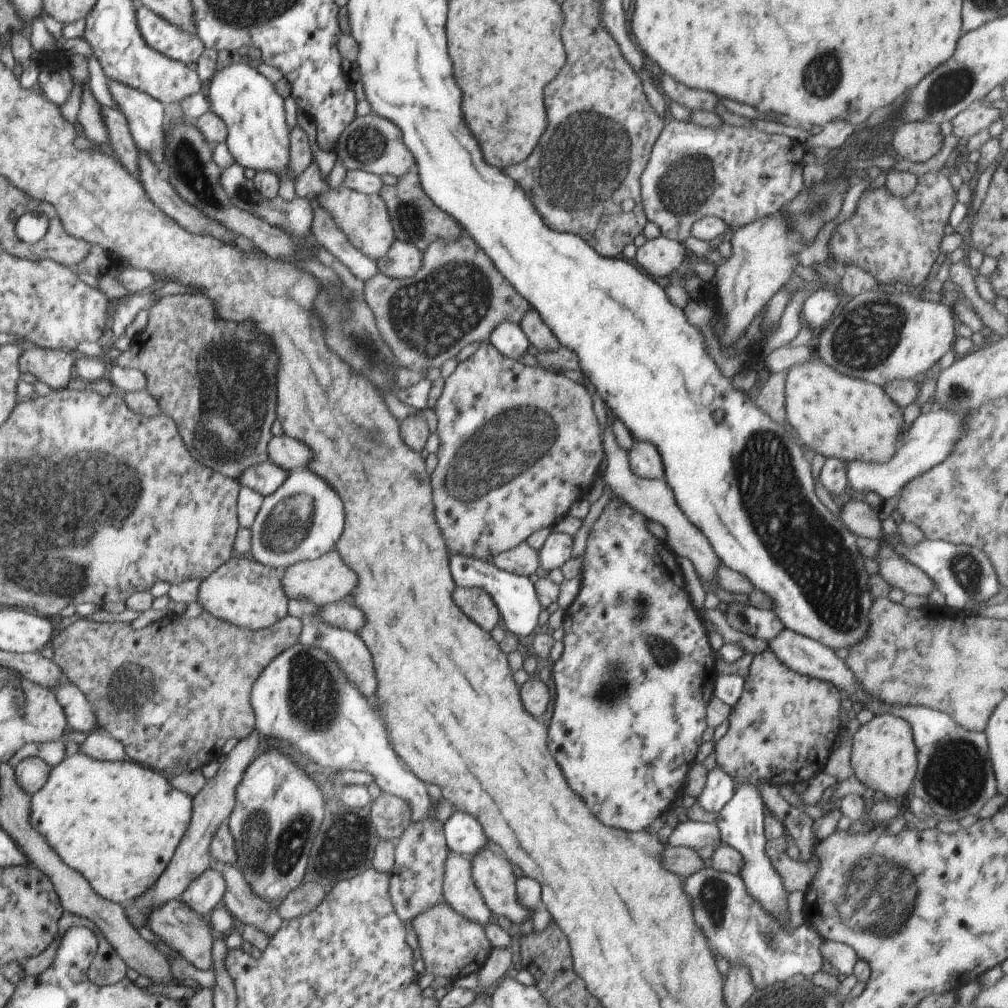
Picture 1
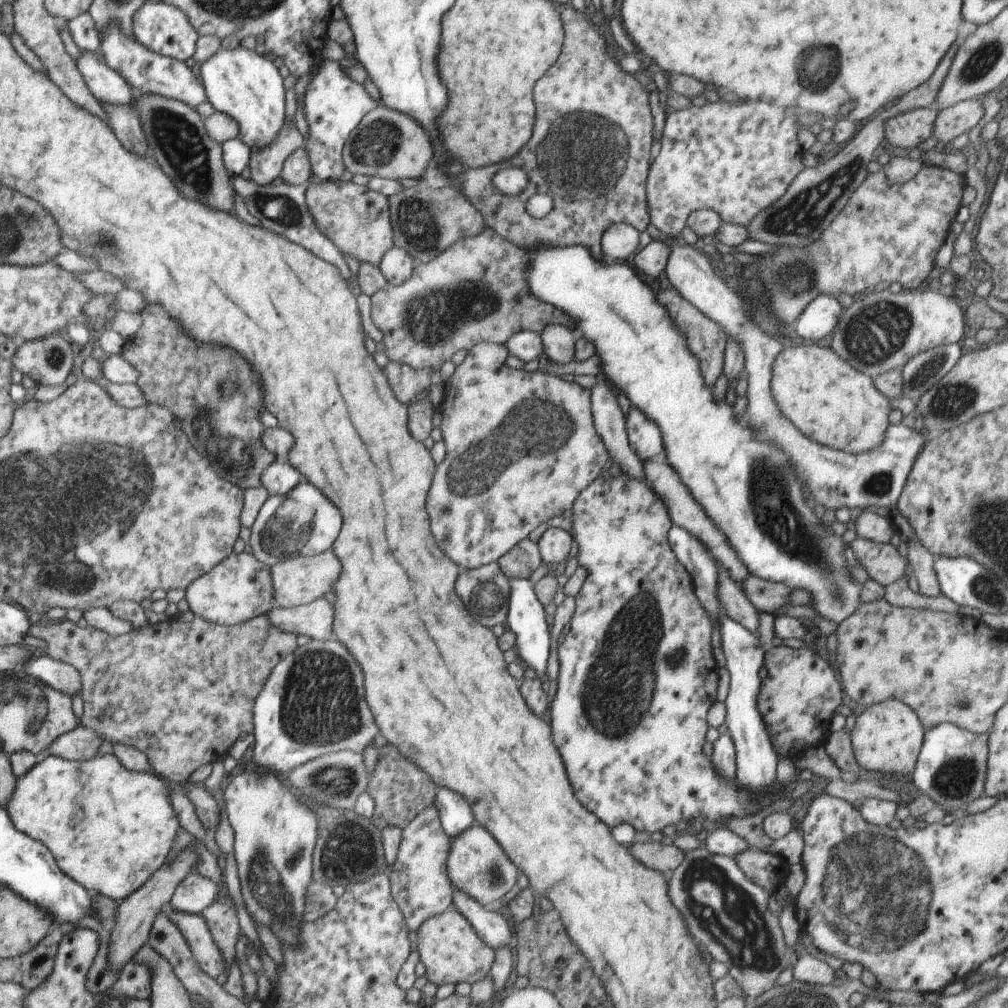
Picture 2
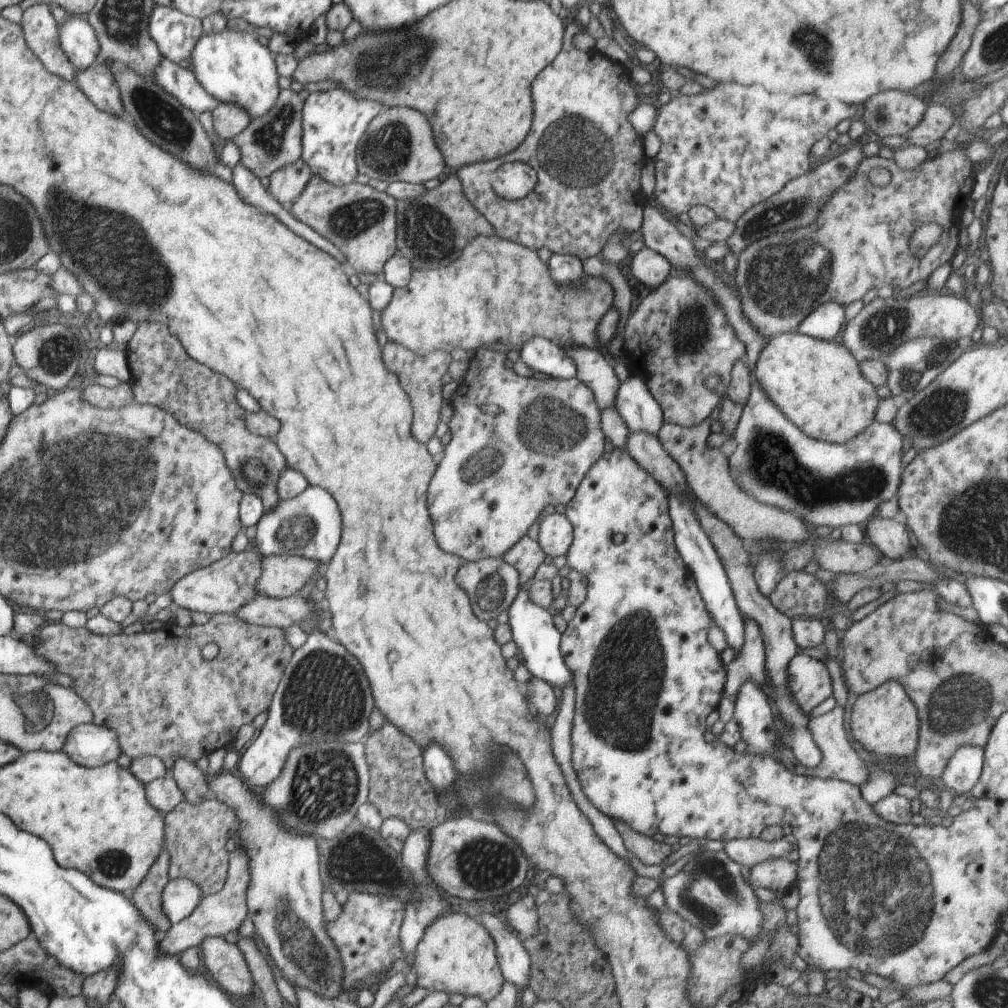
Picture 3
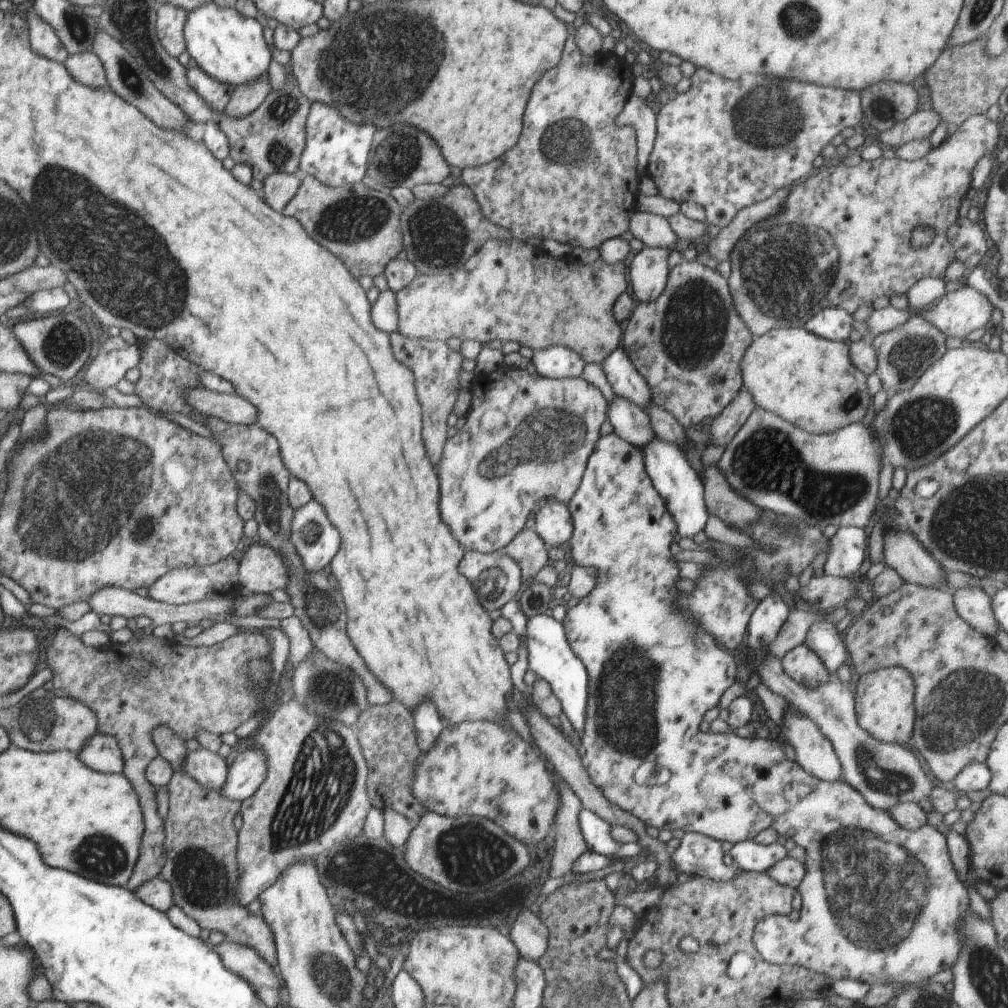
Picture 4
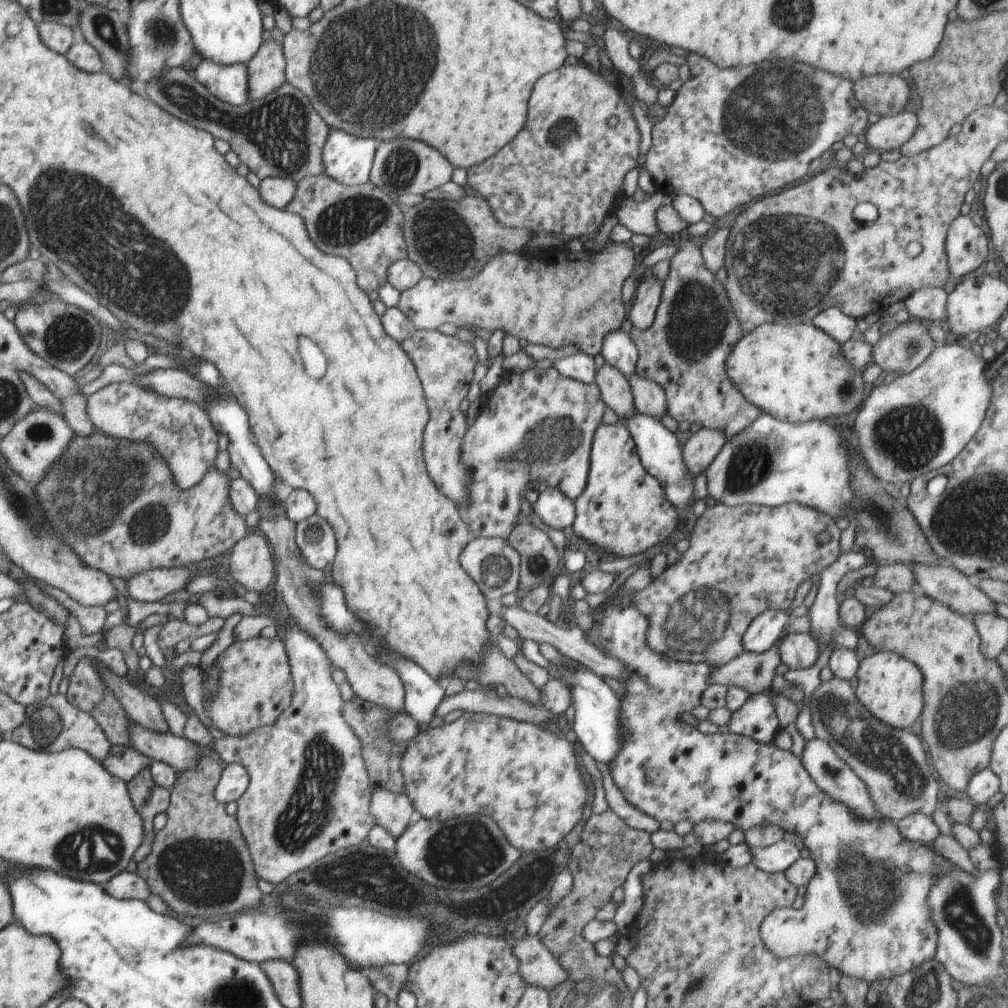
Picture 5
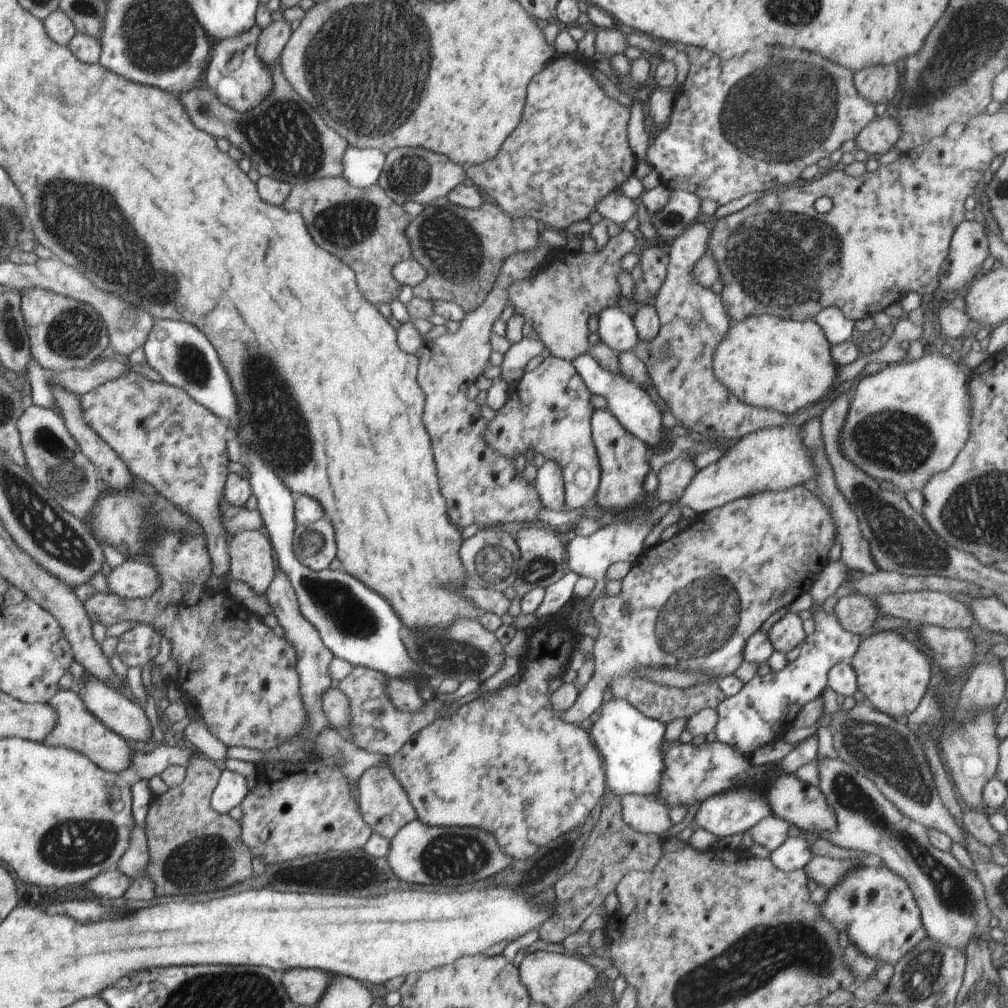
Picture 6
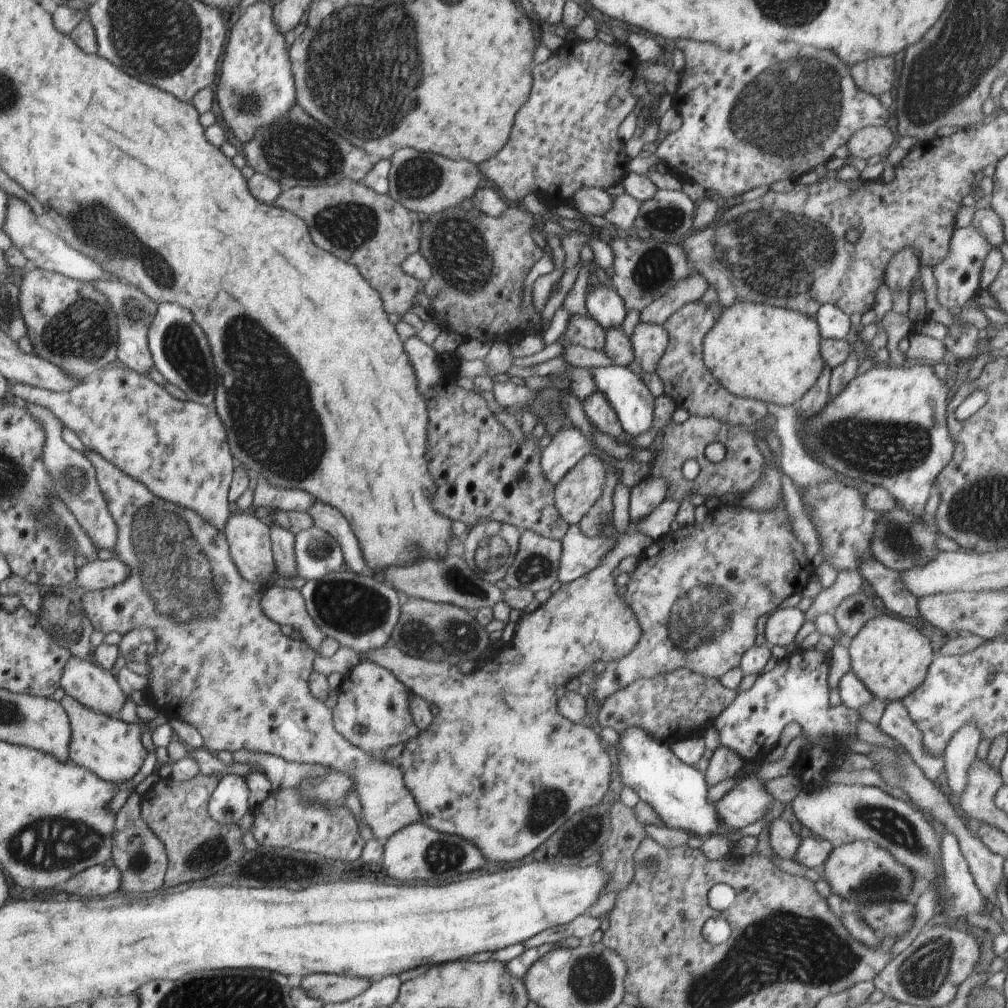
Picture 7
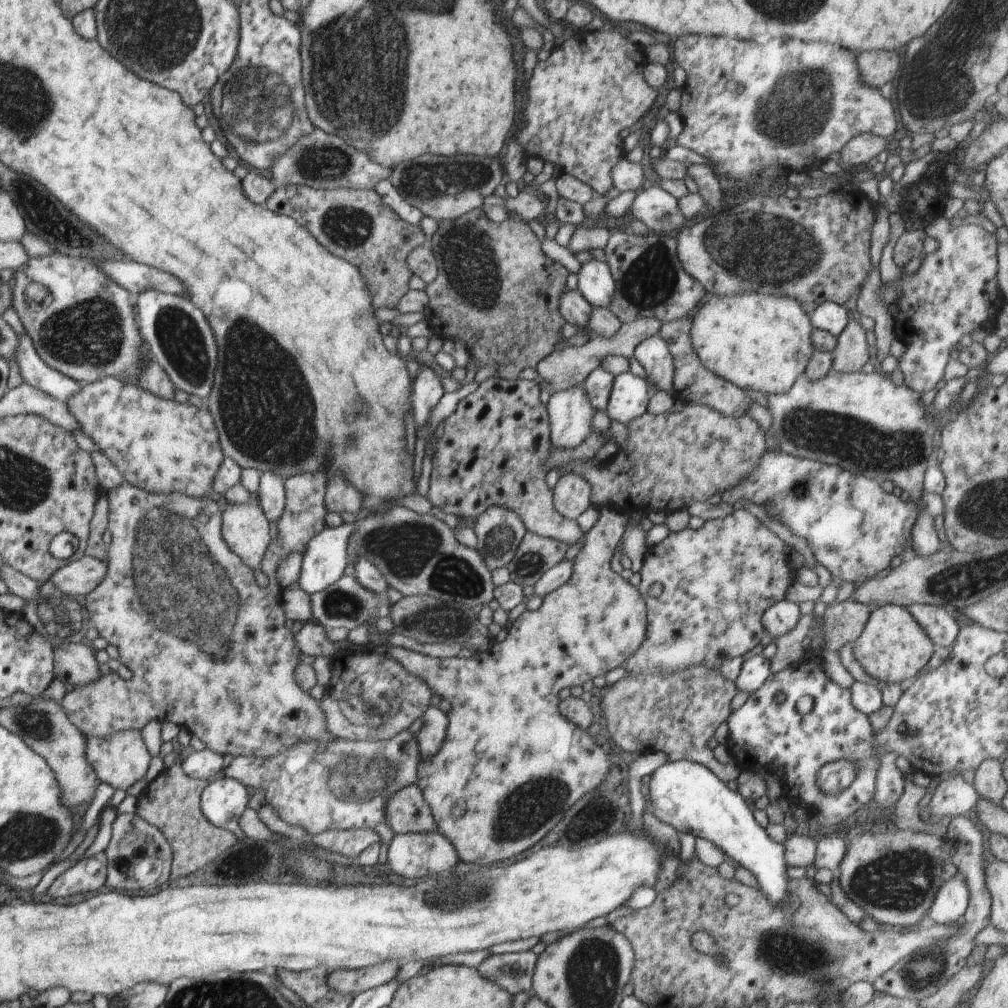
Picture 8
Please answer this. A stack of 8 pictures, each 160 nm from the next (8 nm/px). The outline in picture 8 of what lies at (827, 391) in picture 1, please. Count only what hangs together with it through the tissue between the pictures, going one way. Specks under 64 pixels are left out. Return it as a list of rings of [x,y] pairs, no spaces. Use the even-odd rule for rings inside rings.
[[[761,293],[745,295],[712,295],[692,316],[690,338],[694,352],[702,365],[714,375],[740,386],[742,390],[755,390],[768,394],[789,392],[815,352],[811,336],[813,325],[810,313],[803,310],[797,299],[790,296],[776,297]]]

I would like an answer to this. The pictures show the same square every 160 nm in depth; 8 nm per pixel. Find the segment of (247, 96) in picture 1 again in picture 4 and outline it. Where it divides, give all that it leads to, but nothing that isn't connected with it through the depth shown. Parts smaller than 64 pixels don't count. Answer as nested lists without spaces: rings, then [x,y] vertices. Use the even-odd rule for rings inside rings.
[[[212,3],[188,11],[184,25],[188,54],[209,77],[229,87],[251,85],[268,73],[271,51],[264,41],[263,28],[256,19],[246,18],[238,7],[218,8]]]

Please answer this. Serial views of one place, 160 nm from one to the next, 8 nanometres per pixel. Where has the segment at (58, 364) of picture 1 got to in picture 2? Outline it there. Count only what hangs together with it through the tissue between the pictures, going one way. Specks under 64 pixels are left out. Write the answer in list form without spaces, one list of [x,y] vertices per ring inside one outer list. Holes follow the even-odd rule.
[[[60,333],[38,338],[37,340],[21,342],[11,359],[12,364],[23,375],[30,376],[38,385],[65,385],[66,379],[74,366],[74,350],[72,350],[70,343],[70,339]]]

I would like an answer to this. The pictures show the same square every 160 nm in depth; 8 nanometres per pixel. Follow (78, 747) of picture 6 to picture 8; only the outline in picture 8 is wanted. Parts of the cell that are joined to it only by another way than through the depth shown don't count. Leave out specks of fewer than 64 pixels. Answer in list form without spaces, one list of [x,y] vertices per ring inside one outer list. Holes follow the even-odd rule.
[[[126,730],[108,738],[87,738],[87,760],[94,766],[101,783],[126,791],[134,782],[144,778],[150,764],[150,754],[140,731]]]

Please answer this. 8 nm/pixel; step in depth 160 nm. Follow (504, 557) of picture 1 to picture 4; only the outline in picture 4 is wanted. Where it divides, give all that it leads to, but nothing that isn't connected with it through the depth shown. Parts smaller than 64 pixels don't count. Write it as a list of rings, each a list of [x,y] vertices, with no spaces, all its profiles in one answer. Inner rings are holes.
[[[524,528],[502,550],[520,565],[522,581],[534,579],[550,562],[544,541],[530,529]]]

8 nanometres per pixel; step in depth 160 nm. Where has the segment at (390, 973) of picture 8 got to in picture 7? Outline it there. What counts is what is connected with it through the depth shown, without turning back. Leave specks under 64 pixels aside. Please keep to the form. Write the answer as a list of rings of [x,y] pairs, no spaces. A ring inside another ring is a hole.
[[[315,973],[304,976],[300,986],[311,998],[322,1000],[324,1005],[351,1000],[364,993],[371,981],[365,977],[350,977],[337,973]]]

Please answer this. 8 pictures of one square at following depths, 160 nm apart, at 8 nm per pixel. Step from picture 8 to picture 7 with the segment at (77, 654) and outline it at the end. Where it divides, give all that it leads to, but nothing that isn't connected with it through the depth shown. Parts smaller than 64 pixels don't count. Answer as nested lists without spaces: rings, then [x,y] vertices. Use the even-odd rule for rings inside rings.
[[[71,655],[70,660],[66,662],[66,666],[62,670],[60,684],[66,695],[74,697],[84,707],[92,711],[102,712],[110,717],[112,717],[112,714],[118,714],[122,710],[123,704],[126,704],[126,696],[120,689],[116,678],[102,666],[92,664],[90,658]]]

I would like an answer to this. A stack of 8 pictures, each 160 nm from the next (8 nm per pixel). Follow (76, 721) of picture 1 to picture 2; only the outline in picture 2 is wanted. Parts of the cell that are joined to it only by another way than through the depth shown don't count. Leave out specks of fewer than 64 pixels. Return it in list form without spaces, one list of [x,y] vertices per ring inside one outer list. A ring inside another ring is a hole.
[[[33,653],[30,658],[26,658],[22,668],[27,675],[48,684],[62,694],[72,697],[81,692],[81,675],[78,670],[70,664],[50,658],[49,655],[39,656]]]

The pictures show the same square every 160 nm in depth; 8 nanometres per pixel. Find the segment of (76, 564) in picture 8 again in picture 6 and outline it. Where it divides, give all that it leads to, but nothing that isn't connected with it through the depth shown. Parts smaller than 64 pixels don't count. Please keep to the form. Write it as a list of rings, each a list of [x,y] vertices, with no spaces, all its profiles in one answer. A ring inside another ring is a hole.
[[[128,557],[123,564],[112,568],[106,582],[110,592],[128,599],[148,598],[160,588],[154,563],[134,557]]]

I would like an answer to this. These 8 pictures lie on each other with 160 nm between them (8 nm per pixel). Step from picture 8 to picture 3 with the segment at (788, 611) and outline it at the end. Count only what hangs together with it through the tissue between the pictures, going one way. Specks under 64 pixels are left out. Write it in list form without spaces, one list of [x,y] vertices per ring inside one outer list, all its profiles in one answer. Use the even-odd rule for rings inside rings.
[[[796,653],[788,663],[787,687],[799,709],[809,716],[832,692],[832,679],[826,665],[812,656]]]

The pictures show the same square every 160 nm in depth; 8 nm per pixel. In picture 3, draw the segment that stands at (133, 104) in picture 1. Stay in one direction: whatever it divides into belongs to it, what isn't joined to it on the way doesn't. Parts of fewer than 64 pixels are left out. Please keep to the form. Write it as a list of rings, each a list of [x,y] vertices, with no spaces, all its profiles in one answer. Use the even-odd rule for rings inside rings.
[[[70,15],[66,22],[59,25],[59,37],[62,50],[76,71],[96,66],[100,43],[87,20]]]

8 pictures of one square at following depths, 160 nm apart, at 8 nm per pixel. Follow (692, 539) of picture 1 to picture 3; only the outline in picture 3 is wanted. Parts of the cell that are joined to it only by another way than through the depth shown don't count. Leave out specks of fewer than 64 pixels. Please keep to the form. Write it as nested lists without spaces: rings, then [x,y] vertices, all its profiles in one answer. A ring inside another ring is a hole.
[[[572,345],[564,350],[575,363],[576,378],[593,390],[598,408],[601,411],[615,408],[615,400],[621,384],[605,352],[580,345]],[[746,617],[743,649],[728,665],[724,664],[727,682],[723,696],[733,700],[740,685],[750,679],[763,686],[767,671],[765,662],[765,646],[760,625],[752,617]]]

